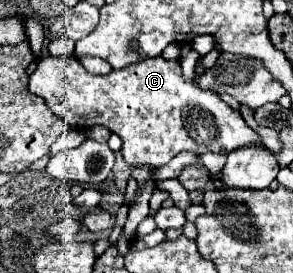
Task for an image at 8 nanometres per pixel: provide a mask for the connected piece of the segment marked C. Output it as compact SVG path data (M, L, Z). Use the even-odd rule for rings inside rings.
M48 56L38 62L38 68L30 76L28 88L32 94L40 96L46 106L56 114L62 116L70 128L88 130L92 126L104 126L110 132L122 138L122 158L126 164L146 164L146 166L164 166L182 150L192 150L196 154L204 152L230 152L234 148L246 144L258 144L258 134L246 126L240 112L232 110L226 102L220 100L218 94L202 90L196 86L194 80L182 76L182 68L178 60L164 60L162 56L144 58L134 64L124 66L122 70L112 70L110 74L98 76L84 70L84 66L74 58L56 58Z

